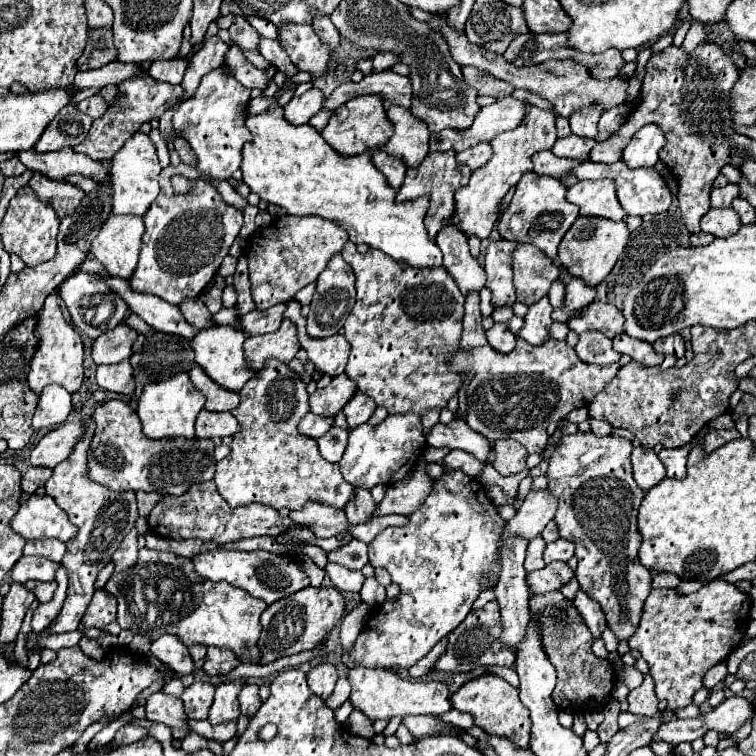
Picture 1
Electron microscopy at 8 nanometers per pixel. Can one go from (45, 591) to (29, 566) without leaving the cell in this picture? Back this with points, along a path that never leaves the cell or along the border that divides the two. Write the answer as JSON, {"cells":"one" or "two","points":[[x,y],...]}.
{"cells":"two","points":[[25,584],[27,581],[30,580],[44,582],[55,580]]}

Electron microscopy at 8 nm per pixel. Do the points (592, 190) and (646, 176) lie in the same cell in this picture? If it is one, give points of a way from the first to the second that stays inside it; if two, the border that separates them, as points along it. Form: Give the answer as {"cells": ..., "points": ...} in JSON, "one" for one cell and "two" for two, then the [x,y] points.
{"cells":"two","points":[[579,180],[601,180],[604,178],[613,180],[619,203],[625,210],[625,213],[627,213],[627,216]]}

